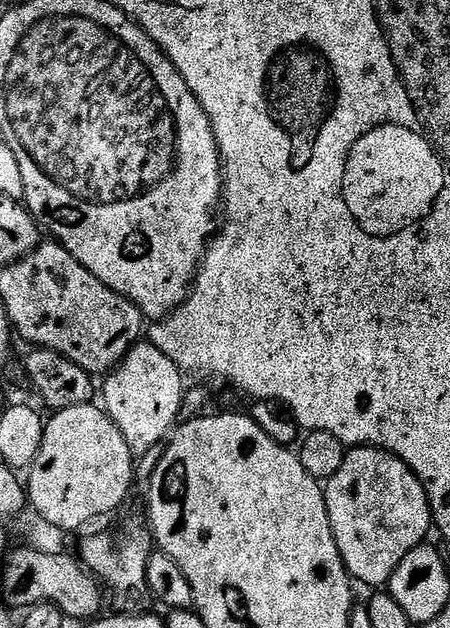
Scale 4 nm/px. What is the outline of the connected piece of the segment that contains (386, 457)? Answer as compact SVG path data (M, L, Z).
M379 447L346 450L339 473L328 479L324 489L329 524L345 567L358 584L373 587L369 589L384 588L401 558L422 546L434 526L419 477L398 455Z

